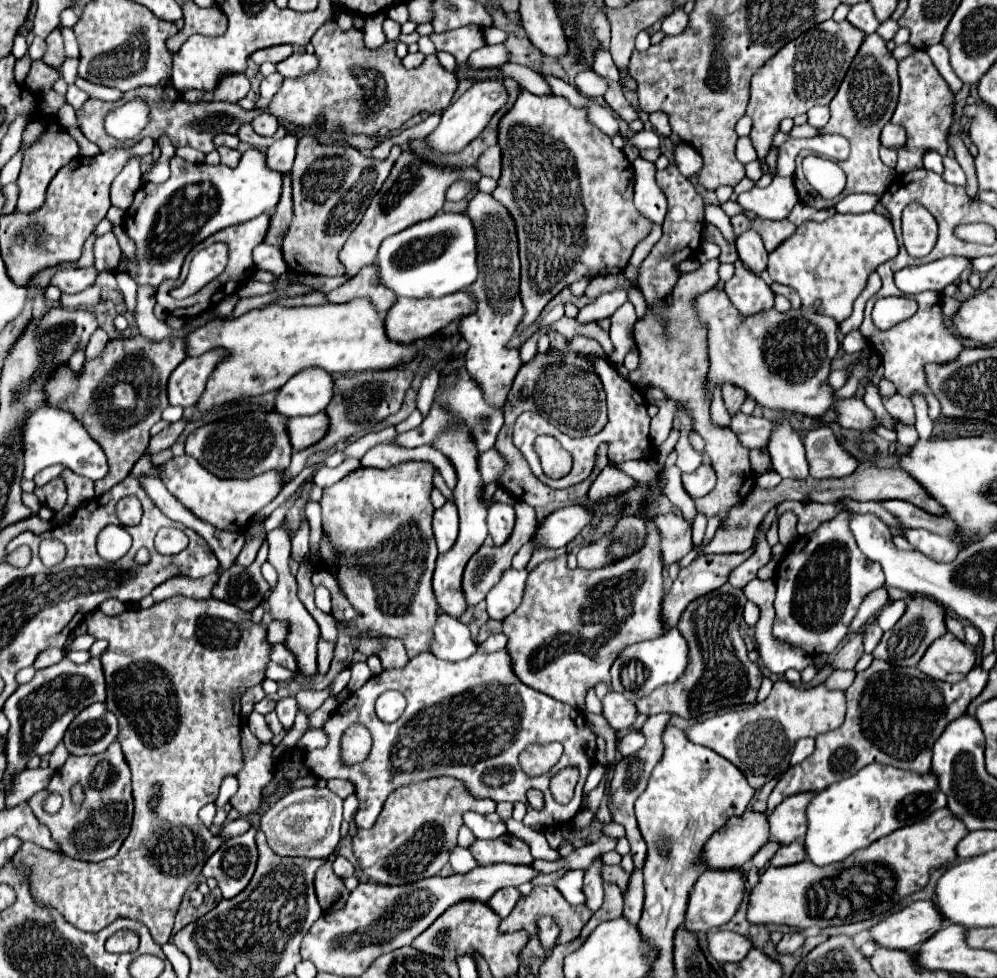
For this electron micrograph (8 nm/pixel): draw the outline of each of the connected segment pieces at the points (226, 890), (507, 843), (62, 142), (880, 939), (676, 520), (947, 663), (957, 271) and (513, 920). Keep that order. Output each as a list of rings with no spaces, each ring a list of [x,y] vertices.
[[[251,828],[243,836],[227,840],[203,866],[203,876],[217,880],[223,898],[237,896],[249,884],[257,864],[255,834],[257,828]]]
[[[503,834],[493,840],[475,840],[475,844],[469,850],[481,866],[497,862],[533,862],[527,842],[513,834]]]
[[[49,122],[45,126],[45,134],[43,138],[25,150],[25,158],[23,158],[23,168],[19,174],[19,196],[17,199],[16,209],[23,212],[31,212],[33,208],[39,208],[45,200],[45,190],[51,182],[51,178],[59,172],[59,168],[63,168],[65,164],[69,164],[73,158],[79,156],[79,146],[77,142],[67,134],[67,130],[63,130],[57,122]]]
[[[927,900],[911,902],[899,912],[881,918],[869,932],[877,946],[911,950],[923,944],[927,936],[933,936],[939,926],[943,924],[939,924],[939,916],[935,916],[935,908],[931,908],[931,900]]]
[[[657,514],[649,518],[661,536],[661,560],[663,566],[671,566],[691,550],[691,526],[683,516]]]
[[[947,632],[939,640],[935,640],[931,648],[927,648],[917,668],[935,680],[959,682],[967,676],[967,672],[975,666],[975,662],[977,652],[965,642],[951,636],[951,632]]]
[[[947,256],[923,266],[909,266],[897,272],[897,288],[905,294],[921,294],[925,290],[943,292],[945,286],[959,280],[965,268],[971,268],[971,262],[961,256]]]
[[[535,886],[531,890],[529,896],[521,896],[521,900],[515,904],[513,912],[501,920],[499,924],[499,932],[505,934],[505,932],[517,932],[517,930],[525,930],[529,934],[529,940],[523,948],[523,958],[547,958],[551,952],[549,950],[543,950],[539,944],[539,930],[537,930],[537,920],[539,916],[551,916],[557,926],[561,928],[561,934],[557,938],[557,944],[565,944],[565,942],[571,942],[575,936],[579,936],[583,924],[591,918],[591,912],[587,912],[585,906],[573,906],[573,904],[567,904],[567,900],[563,900],[563,896],[559,896],[559,890],[555,886]]]

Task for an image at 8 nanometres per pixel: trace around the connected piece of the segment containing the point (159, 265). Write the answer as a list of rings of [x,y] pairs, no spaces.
[[[253,148],[241,156],[241,162],[237,168],[227,168],[223,164],[217,164],[217,166],[191,164],[179,156],[173,156],[171,178],[163,184],[153,184],[153,182],[147,182],[147,186],[143,184],[135,194],[131,214],[129,210],[125,212],[123,228],[127,236],[135,242],[135,260],[121,256],[121,260],[127,266],[127,274],[137,282],[137,286],[151,286],[151,288],[159,288],[159,284],[163,284],[165,280],[177,280],[181,272],[181,264],[195,244],[203,242],[205,238],[213,236],[215,232],[223,228],[243,224],[261,214],[269,214],[279,202],[281,180],[283,180],[283,174],[271,172],[265,166],[265,154]]]

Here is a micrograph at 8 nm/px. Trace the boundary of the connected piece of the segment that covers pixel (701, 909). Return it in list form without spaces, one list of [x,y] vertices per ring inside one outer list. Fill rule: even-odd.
[[[741,870],[739,872],[703,872],[697,878],[695,888],[689,894],[683,926],[687,930],[699,934],[699,932],[709,932],[709,930],[715,930],[715,928],[727,924],[733,918],[733,914],[737,912],[737,908],[743,900],[743,894],[745,894],[745,884],[743,884],[741,874],[743,874]]]

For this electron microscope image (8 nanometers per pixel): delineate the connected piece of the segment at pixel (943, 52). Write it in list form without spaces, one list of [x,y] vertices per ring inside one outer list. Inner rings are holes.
[[[935,44],[935,46],[927,48],[927,52],[929,52],[929,56],[931,56],[935,68],[939,70],[939,74],[941,74],[941,76],[945,78],[945,82],[949,84],[951,92],[957,94],[957,92],[961,90],[963,82],[957,78],[957,74],[953,72],[953,68],[951,68],[951,64],[949,64],[949,50],[947,50],[943,44]]]

